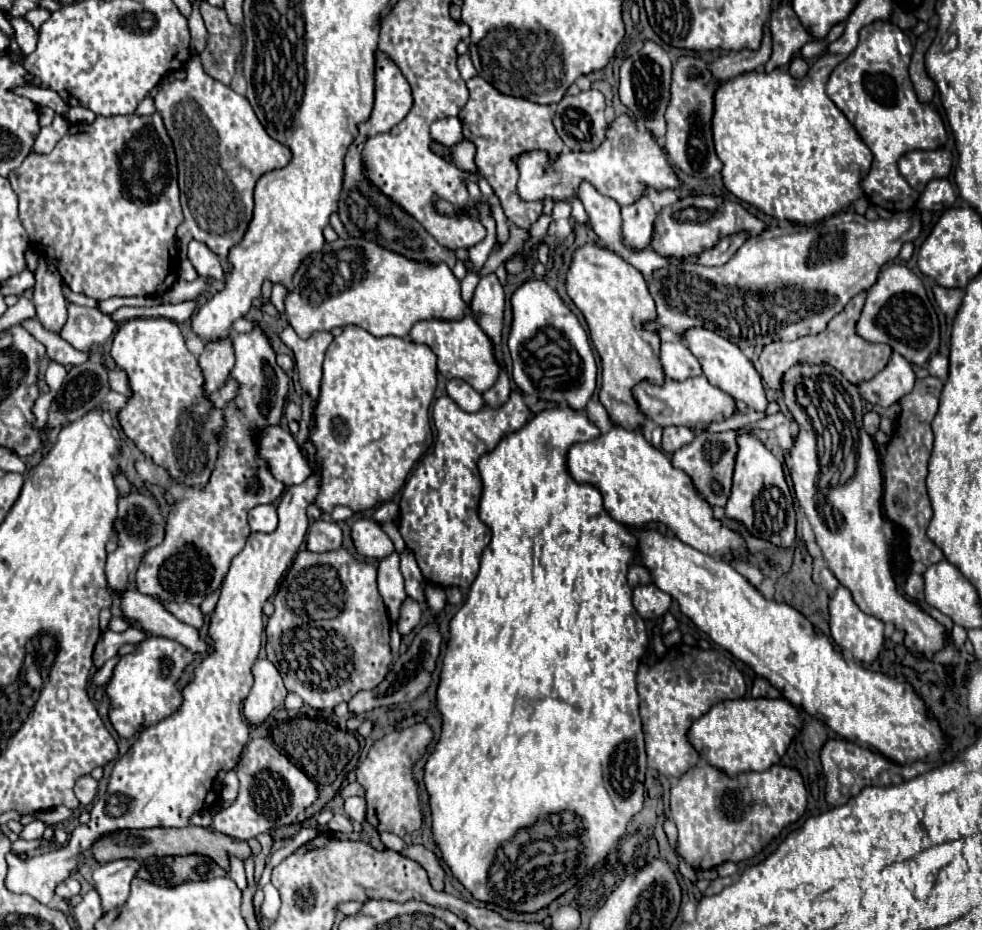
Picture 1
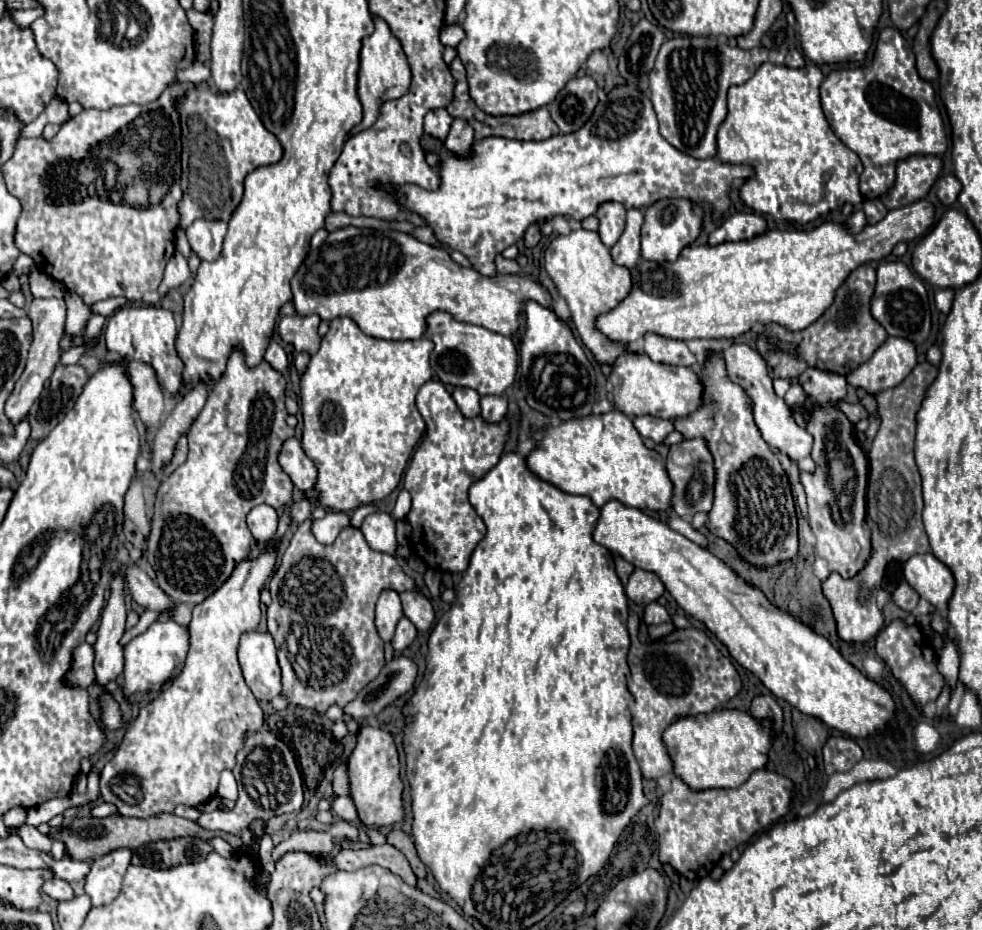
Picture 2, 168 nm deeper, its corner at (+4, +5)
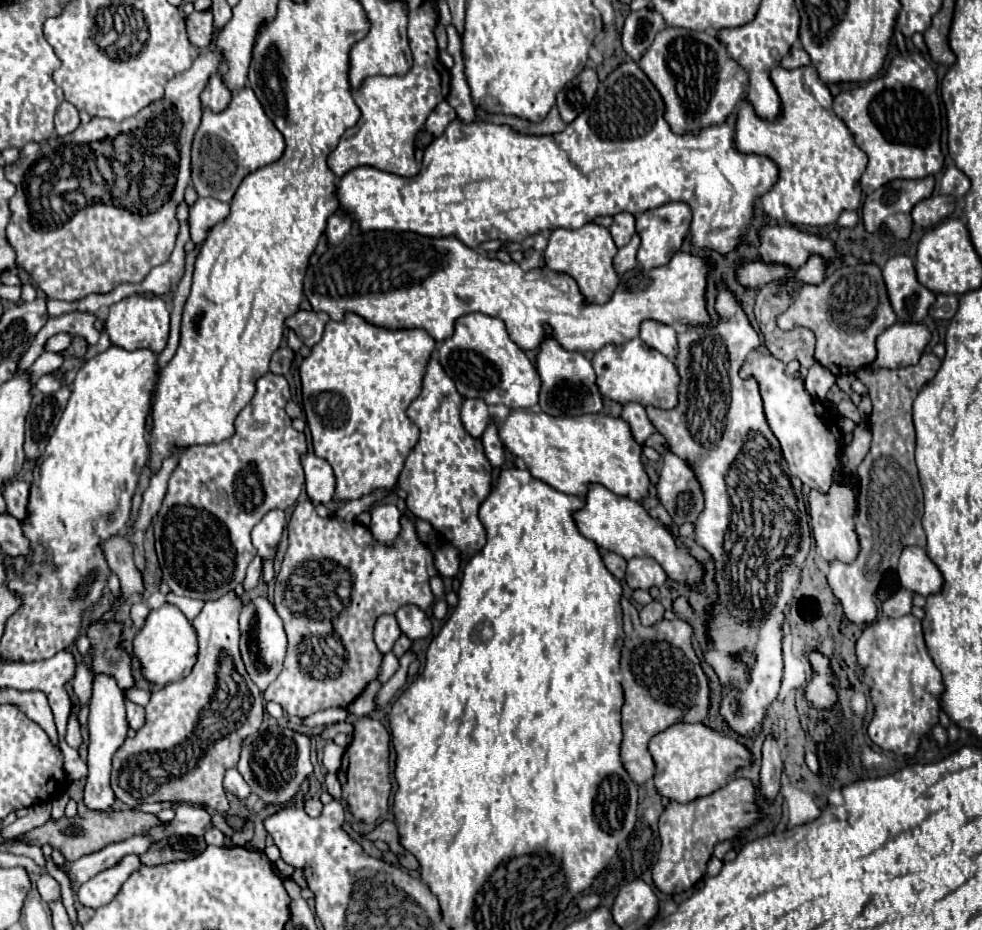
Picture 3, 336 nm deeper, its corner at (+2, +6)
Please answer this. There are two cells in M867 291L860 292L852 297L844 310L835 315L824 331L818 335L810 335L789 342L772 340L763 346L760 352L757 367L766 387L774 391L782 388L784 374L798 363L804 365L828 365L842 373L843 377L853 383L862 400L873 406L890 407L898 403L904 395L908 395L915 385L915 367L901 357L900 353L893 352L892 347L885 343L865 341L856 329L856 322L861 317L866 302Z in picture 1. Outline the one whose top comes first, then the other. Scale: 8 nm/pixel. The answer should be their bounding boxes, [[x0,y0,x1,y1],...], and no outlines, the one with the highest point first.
[[757,291,893,391],[855,352,917,407]]

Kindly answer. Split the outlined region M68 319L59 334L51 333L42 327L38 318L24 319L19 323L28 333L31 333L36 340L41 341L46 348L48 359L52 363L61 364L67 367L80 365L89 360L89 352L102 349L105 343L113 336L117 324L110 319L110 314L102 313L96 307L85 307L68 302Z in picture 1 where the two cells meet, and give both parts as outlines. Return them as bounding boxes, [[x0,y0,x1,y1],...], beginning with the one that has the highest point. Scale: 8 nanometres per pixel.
[[59,302,117,354],[19,318,89,367]]

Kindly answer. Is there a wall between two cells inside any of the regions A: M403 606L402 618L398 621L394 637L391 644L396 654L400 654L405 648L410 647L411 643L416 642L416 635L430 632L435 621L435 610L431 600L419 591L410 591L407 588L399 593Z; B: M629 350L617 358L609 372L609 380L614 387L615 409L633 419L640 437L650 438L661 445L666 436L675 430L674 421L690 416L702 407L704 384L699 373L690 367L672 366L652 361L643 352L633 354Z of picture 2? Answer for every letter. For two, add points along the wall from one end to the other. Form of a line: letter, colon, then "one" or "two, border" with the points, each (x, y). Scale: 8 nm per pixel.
A: two, border (402, 615), (411, 623), (420, 633)
B: two, border (632, 418), (637, 415), (649, 414), (672, 420)

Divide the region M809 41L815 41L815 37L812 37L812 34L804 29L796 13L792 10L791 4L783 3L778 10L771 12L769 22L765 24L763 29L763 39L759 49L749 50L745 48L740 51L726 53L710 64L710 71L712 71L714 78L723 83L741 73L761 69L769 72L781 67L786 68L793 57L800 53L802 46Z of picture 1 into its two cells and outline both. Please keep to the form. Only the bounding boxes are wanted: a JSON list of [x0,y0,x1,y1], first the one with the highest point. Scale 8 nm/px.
[[764,3,815,72],[710,22,773,83]]

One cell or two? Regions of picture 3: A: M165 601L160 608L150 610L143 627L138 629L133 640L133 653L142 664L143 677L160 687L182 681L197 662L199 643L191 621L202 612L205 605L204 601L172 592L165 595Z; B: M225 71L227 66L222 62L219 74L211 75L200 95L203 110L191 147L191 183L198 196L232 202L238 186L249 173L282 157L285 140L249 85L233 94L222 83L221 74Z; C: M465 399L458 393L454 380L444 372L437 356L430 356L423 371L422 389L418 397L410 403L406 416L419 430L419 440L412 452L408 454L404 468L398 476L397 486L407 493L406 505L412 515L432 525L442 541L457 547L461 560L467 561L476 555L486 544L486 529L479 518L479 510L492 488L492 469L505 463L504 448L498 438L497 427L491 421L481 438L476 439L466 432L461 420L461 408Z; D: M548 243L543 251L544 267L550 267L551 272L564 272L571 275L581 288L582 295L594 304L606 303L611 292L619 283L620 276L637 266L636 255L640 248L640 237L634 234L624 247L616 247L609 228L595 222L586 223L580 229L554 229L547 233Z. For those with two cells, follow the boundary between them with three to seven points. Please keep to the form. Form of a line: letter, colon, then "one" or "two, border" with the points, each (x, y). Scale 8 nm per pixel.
A: two, border (166, 602), (173, 604), (190, 622)
B: two, border (233, 94), (227, 106), (217, 113), (206, 107), (203, 108)
C: two, border (481, 438), (483, 453), (492, 468)
D: two, border (618, 247), (612, 260), (612, 266), (619, 276)

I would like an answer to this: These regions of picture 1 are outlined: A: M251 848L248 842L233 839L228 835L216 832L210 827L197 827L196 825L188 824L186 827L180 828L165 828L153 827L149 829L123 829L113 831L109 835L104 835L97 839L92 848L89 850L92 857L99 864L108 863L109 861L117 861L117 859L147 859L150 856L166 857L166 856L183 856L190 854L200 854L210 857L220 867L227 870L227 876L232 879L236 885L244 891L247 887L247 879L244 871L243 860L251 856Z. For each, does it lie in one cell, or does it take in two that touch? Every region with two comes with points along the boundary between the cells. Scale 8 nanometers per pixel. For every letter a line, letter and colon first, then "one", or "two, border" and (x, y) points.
A: two, border (242, 860), (238, 856), (232, 855), (228, 859), (228, 870)

